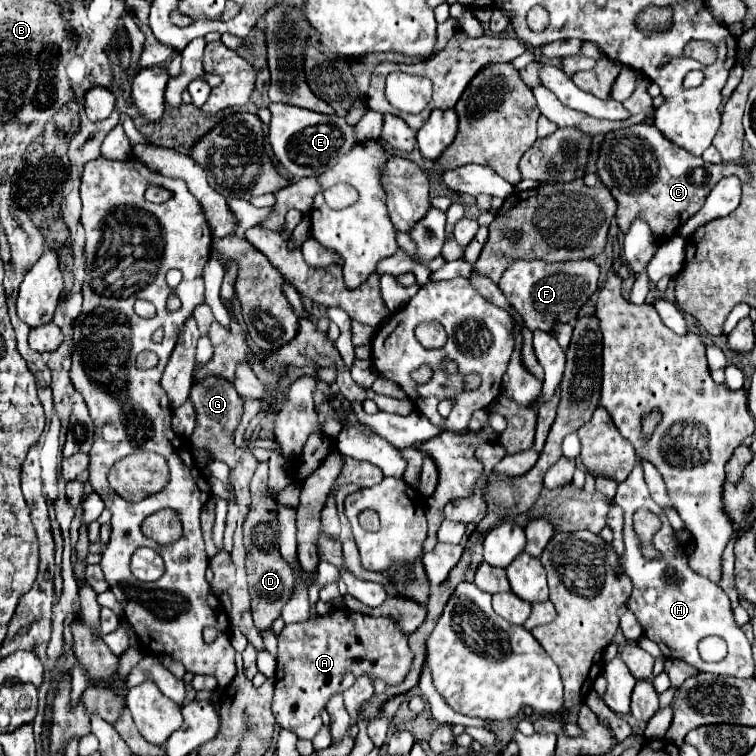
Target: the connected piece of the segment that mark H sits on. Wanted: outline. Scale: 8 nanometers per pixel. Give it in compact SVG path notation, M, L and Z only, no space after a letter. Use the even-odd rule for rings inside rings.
M636 462L630 476L624 482L620 482L614 502L618 506L622 506L622 510L624 510L626 552L620 558L620 566L622 566L624 574L628 574L632 578L632 584L634 584L632 596L628 598L628 608L638 616L644 636L658 644L660 642L666 644L668 650L664 654L672 654L672 658L684 658L688 664L692 664L700 672L728 674L728 676L736 676L736 678L752 678L754 662L752 662L750 642L732 618L732 608L730 608L728 596L724 594L724 590L718 584L696 574L688 566L684 550L680 550L680 546L676 546L674 530L672 530L668 518L664 516L662 508L656 506L656 502L648 494L640 462ZM638 508L648 508L660 516L662 528L654 534L652 546L664 554L664 560L646 560L642 556L638 534L634 532L634 526L632 526L632 516ZM704 636L722 636L728 644L728 656L720 662L704 662L696 648L698 640Z

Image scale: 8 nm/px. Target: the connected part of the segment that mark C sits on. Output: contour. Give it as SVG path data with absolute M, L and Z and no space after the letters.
M632 124L608 132L598 152L596 172L618 202L618 228L626 234L630 224L636 218L642 218L658 244L676 236L680 226L702 208L706 196L720 178L736 174L744 184L752 182L750 172L742 164L708 164L702 158L672 146L656 126L648 124Z

